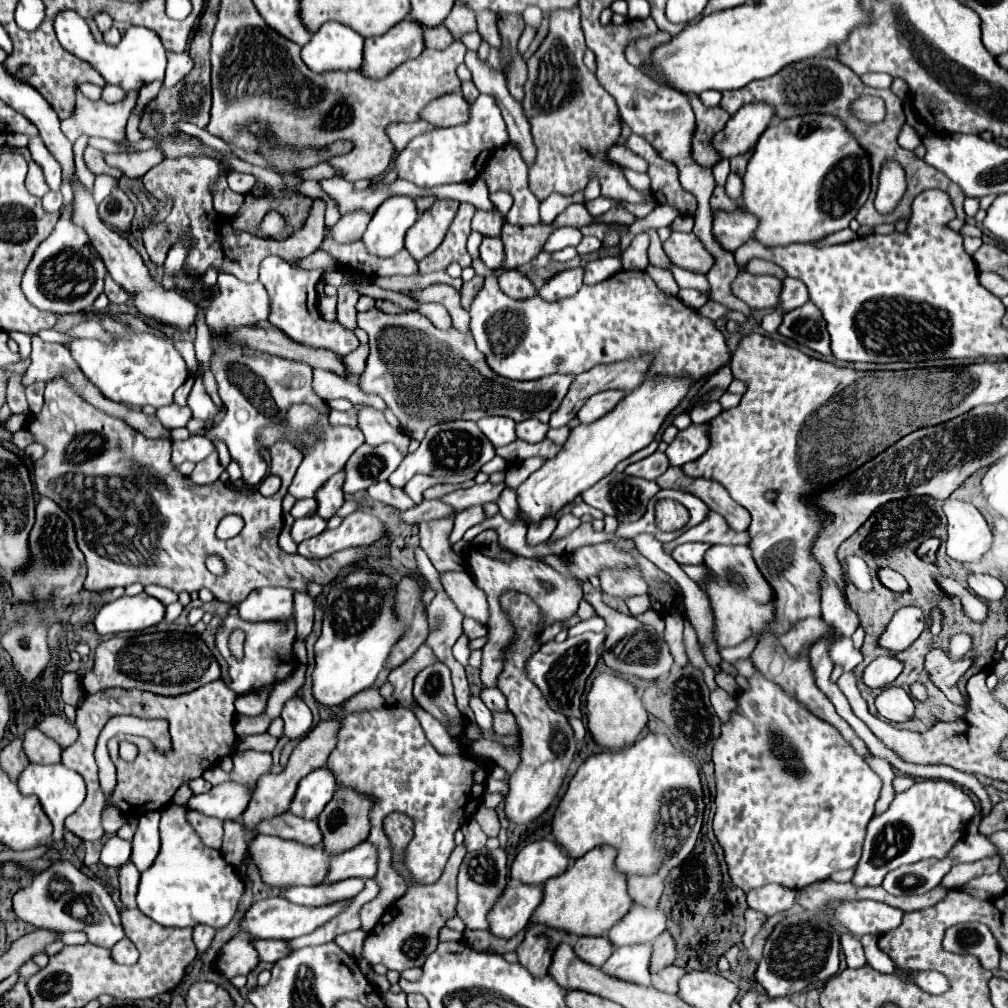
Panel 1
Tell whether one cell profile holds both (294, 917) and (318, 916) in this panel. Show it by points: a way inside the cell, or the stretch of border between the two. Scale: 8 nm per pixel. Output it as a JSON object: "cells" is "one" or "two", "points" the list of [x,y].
{"cells":"one","points":[[306,917]]}

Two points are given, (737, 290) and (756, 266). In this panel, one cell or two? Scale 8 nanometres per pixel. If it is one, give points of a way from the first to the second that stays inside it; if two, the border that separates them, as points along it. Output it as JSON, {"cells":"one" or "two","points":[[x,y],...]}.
{"cells":"two","points":[[742,269],[751,272],[755,275],[774,275],[777,276],[780,280],[782,280]]}

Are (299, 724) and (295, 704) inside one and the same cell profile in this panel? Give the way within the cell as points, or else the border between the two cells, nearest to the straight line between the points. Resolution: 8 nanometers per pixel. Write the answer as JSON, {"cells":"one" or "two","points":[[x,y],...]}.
{"cells":"one","points":[[294,713]]}

